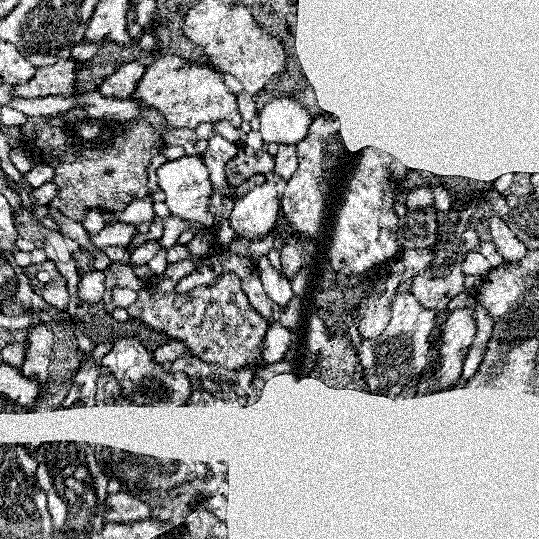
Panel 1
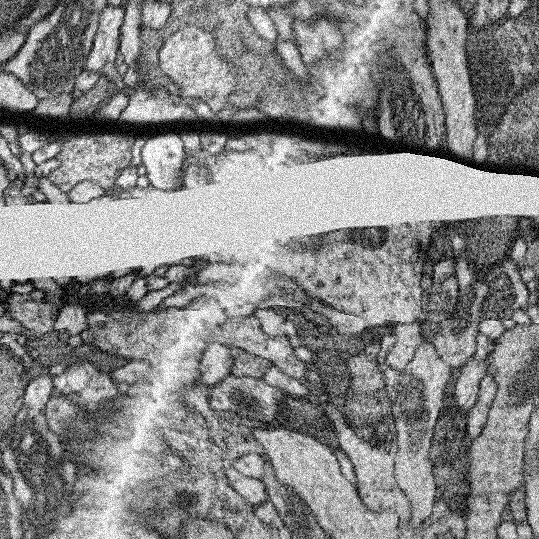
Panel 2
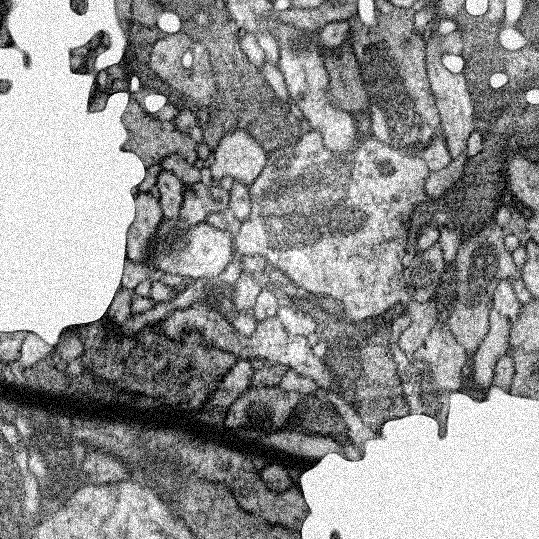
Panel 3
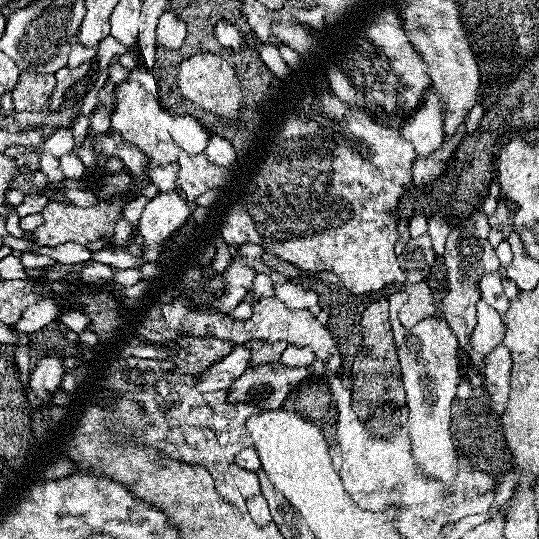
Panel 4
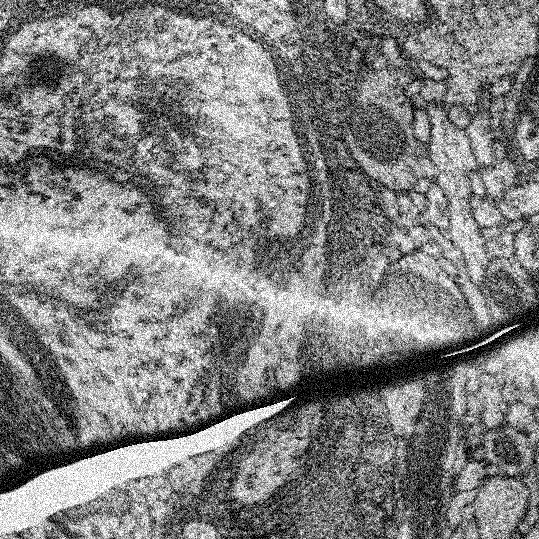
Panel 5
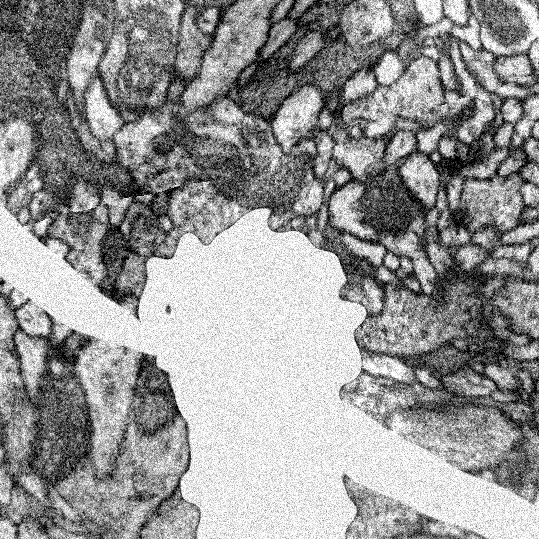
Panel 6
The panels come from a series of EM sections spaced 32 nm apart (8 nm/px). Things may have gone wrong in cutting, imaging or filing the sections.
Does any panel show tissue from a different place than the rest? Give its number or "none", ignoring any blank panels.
5

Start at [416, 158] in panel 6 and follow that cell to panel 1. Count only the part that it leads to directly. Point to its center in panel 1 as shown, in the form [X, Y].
[184, 178]

